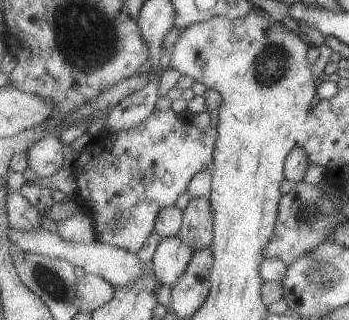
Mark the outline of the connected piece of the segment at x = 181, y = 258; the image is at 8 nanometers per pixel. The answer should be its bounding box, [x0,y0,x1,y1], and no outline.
[151,235,195,288]

